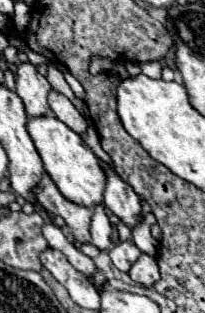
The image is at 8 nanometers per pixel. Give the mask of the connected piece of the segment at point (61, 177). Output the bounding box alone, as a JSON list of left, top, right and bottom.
[27,115,105,209]

